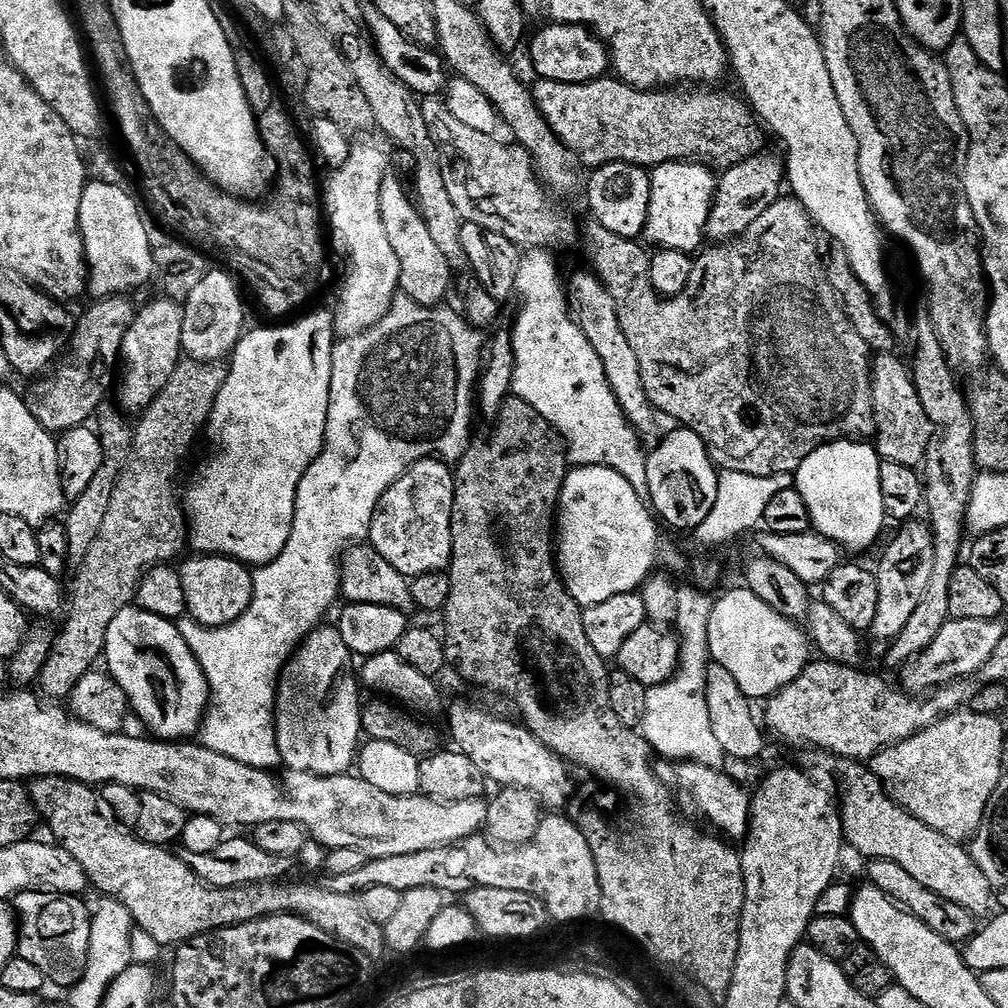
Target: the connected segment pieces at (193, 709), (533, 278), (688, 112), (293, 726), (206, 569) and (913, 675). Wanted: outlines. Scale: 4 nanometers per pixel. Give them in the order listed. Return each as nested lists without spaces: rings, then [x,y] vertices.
[[[135,606],[124,608],[122,614],[110,622],[110,630],[106,630],[102,660],[108,663],[108,675],[118,682],[118,686],[122,686],[134,716],[146,727],[152,728],[153,737],[169,742],[184,742],[199,733],[210,703],[208,679],[202,666],[198,666],[198,658],[194,658],[190,646],[186,646],[179,627],[173,621],[163,620]]]
[[[532,250],[521,259],[516,292],[519,293],[520,313],[516,316],[516,325],[510,328],[516,369],[512,379],[512,390],[521,396],[530,406],[546,418],[556,431],[560,433],[568,454],[569,461],[576,466],[606,466],[618,470],[630,486],[638,494],[638,498],[648,500],[648,479],[646,470],[648,461],[646,452],[639,443],[634,426],[626,418],[622,406],[618,406],[618,398],[614,398],[614,390],[610,390],[610,382],[606,382],[606,370],[602,370],[602,358],[598,358],[598,350],[590,346],[586,334],[576,325],[568,307],[568,297],[564,291],[565,281],[560,280],[560,272],[554,261],[544,250]]]
[[[619,78],[608,79],[591,80],[585,84],[537,79],[536,84],[531,85],[532,96],[550,130],[588,170],[595,170],[604,164],[638,164],[651,170],[658,164],[677,162],[699,162],[716,170],[727,170],[761,151],[761,125],[751,107],[739,95],[736,97],[732,92],[715,92],[717,89],[712,86],[641,90],[630,87]]]
[[[321,626],[312,631],[305,640],[303,640],[292,653],[287,664],[284,665],[282,674],[280,675],[280,685],[276,688],[276,745],[280,751],[280,763],[289,772],[309,772],[315,776],[343,776],[349,771],[348,768],[353,767],[354,761],[358,756],[358,749],[362,744],[362,729],[360,726],[360,713],[362,711],[362,699],[360,700],[360,692],[362,693],[362,684],[358,679],[357,673],[352,672],[352,663],[354,657],[351,650],[346,646],[346,642],[342,642],[342,634],[339,627]]]
[[[207,554],[189,555],[184,565],[179,565],[178,571],[182,578],[182,591],[186,594],[187,615],[201,624],[204,628],[221,628],[246,614],[252,601],[254,586],[252,585],[252,572],[249,565],[242,564],[231,556],[209,556]]]
[[[948,619],[946,626],[922,654],[899,669],[899,687],[908,694],[927,694],[944,684],[953,684],[956,680],[975,677],[990,662],[998,642],[1006,635],[1000,620],[953,620]]]

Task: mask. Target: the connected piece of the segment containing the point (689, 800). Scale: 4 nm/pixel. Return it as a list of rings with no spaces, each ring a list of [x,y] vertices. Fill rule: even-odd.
[[[661,759],[655,769],[660,781],[672,792],[677,809],[685,817],[701,816],[705,825],[713,824],[714,827],[721,828],[716,830],[723,833],[729,841],[743,841],[748,832],[750,796],[747,791],[744,793],[742,785],[735,784],[727,776],[727,771],[693,764],[688,760],[673,762],[666,759]]]

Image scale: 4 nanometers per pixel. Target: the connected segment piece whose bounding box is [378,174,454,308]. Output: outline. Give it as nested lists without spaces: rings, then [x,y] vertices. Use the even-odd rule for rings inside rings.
[[[395,174],[385,176],[382,182],[382,194],[378,196],[378,210],[382,214],[382,226],[386,226],[386,234],[390,238],[390,246],[394,246],[394,254],[398,254],[400,267],[400,292],[409,296],[427,308],[434,308],[445,303],[448,287],[452,284],[454,269],[448,264],[446,254],[436,243],[430,230],[426,230],[426,222],[420,217],[413,197],[400,185]]]

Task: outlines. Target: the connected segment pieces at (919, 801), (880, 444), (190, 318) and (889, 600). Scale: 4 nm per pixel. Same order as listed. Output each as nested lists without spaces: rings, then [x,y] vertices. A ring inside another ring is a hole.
[[[961,710],[953,712],[951,716],[943,716],[934,726],[930,726],[925,732],[919,732],[917,736],[906,738],[900,744],[891,744],[889,748],[884,748],[870,761],[872,773],[880,779],[884,784],[884,791],[904,808],[909,815],[918,818],[922,822],[926,822],[926,826],[930,826],[934,830],[938,830],[938,834],[942,834],[946,838],[957,842],[968,842],[973,839],[978,830],[978,826],[984,817],[984,807],[990,802],[990,798],[994,794],[994,790],[998,786],[1001,776],[1005,775],[1004,768],[1004,728],[1000,725],[1001,721],[995,716],[983,716],[982,714],[974,714],[970,710]]]
[[[880,354],[872,361],[872,409],[876,415],[874,447],[881,461],[919,469],[926,458],[926,446],[930,446],[932,423],[918,398],[909,365],[896,354]]]
[[[216,268],[209,269],[207,276],[198,282],[197,287],[190,294],[190,298],[185,300],[182,307],[184,309],[184,317],[182,318],[183,355],[189,360],[199,360],[202,364],[223,361],[223,356],[224,359],[231,357],[232,353],[236,351],[236,344],[240,341],[240,337],[246,331],[244,304],[240,301],[235,282],[222,271],[216,270]]]
[[[908,522],[901,527],[904,529],[885,546],[880,565],[874,568],[878,582],[878,614],[874,614],[870,632],[883,642],[890,642],[906,630],[906,622],[918,607],[918,601],[922,599],[926,585],[930,583],[930,574],[934,571],[932,529],[927,523],[916,523]]]

